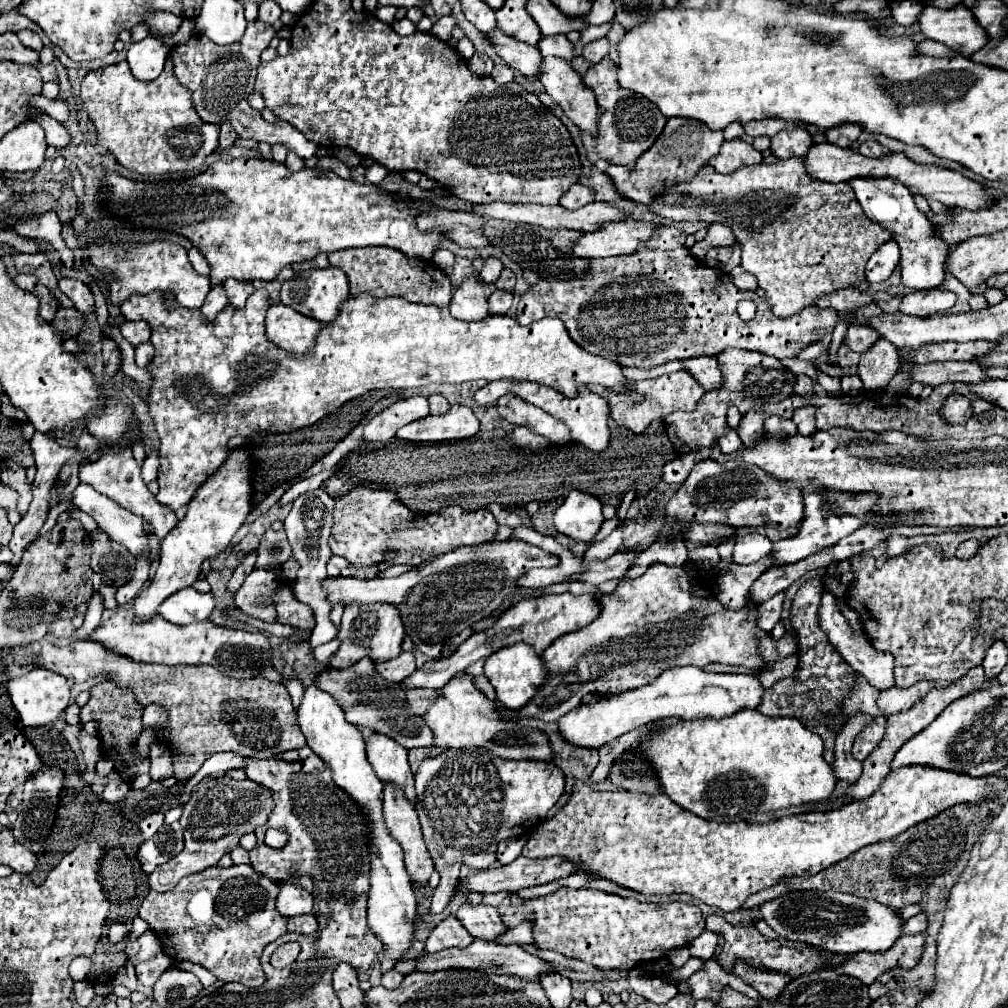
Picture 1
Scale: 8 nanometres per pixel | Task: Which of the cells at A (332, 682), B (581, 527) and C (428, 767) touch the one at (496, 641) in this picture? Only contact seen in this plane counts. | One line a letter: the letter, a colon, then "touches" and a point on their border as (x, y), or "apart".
A: touches (400, 688)
B: apart
C: apart

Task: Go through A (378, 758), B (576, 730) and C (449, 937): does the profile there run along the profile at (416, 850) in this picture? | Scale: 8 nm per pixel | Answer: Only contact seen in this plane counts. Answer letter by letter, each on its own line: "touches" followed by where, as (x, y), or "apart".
A: touches (403, 792)
B: apart
C: apart

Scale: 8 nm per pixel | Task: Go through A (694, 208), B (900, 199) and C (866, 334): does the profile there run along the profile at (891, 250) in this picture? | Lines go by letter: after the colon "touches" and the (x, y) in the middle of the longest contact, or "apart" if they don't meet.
A: touches (870, 257)
B: touches (899, 251)
C: apart

